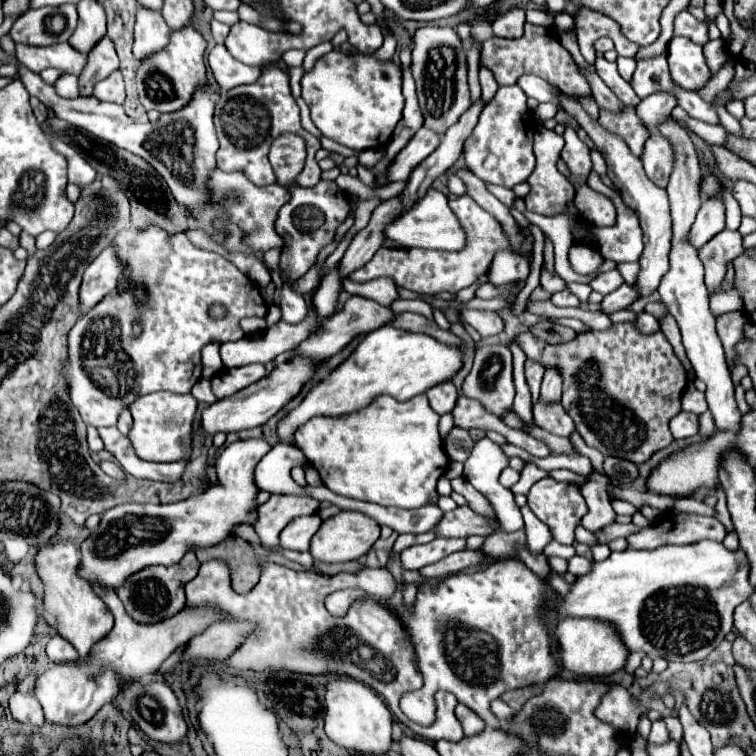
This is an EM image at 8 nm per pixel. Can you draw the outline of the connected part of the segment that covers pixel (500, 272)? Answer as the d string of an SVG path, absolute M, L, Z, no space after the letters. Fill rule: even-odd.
M502 250L496 254L488 278L494 286L502 286L514 280L526 280L528 274L530 274L530 262L524 262L524 258L512 256L506 250Z

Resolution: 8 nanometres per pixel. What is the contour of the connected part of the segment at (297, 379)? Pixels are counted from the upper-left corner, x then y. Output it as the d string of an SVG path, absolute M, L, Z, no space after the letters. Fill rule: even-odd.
M298 360L278 364L268 376L254 382L252 386L246 386L246 390L210 404L202 412L200 436L214 436L218 432L228 434L228 432L238 432L238 430L262 426L266 420L270 420L284 404L288 404L300 392L302 384L312 378L316 366L318 366L318 362L298 362Z

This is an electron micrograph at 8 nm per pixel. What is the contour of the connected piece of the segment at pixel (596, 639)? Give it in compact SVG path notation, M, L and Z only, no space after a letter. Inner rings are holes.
M586 618L562 620L554 630L554 640L558 642L558 656L562 668L584 678L600 678L614 674L622 670L628 656L626 646L618 642L618 634L614 634L610 626L602 626L600 622L590 622Z

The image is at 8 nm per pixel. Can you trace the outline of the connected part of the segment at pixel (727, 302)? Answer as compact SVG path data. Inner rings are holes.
M732 288L728 292L718 292L710 296L710 312L712 314L724 314L732 310L742 310L742 298L738 298L738 292Z

